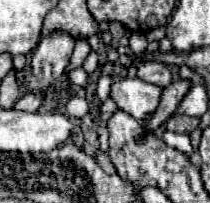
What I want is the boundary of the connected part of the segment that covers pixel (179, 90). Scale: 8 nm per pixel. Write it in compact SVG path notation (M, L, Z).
M177 80L177 82L169 84L167 88L163 88L159 108L143 122L143 128L147 128L147 132L153 132L155 128L159 128L175 112L175 108L179 106L181 98L187 94L189 86L191 86L189 80Z

